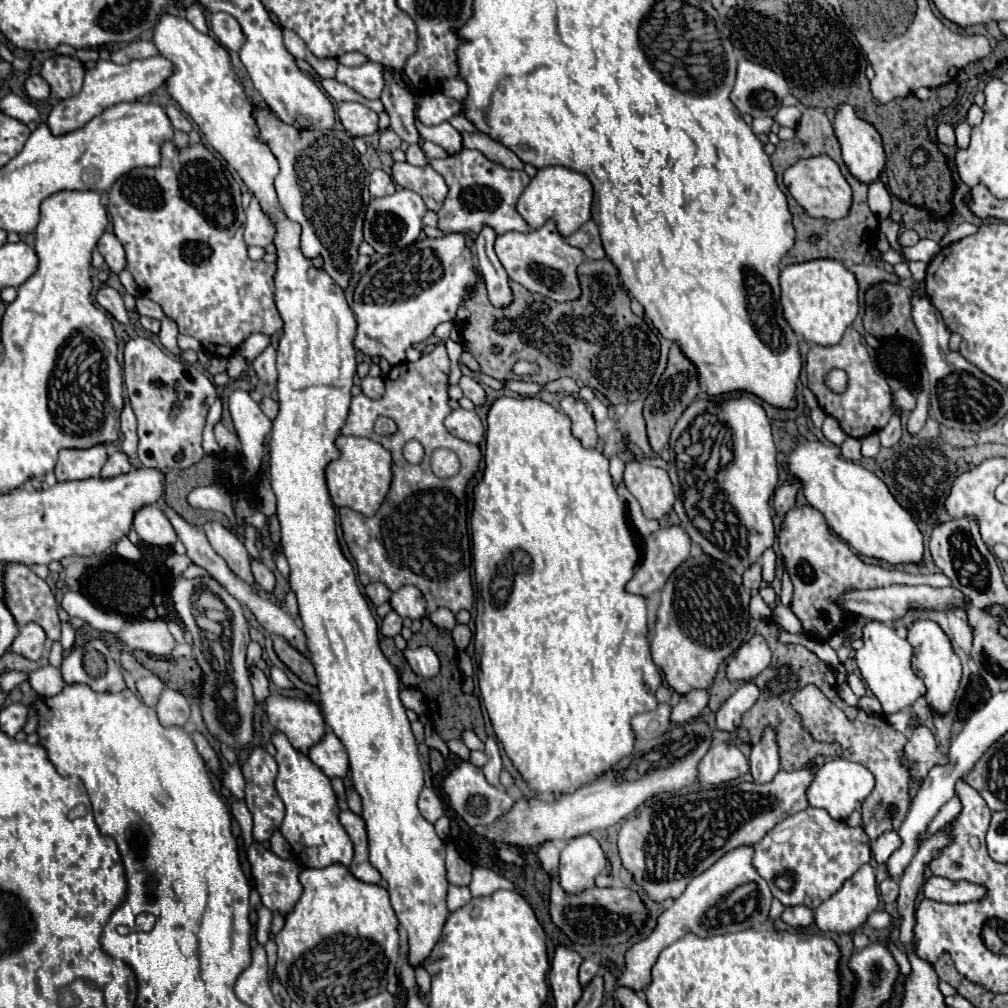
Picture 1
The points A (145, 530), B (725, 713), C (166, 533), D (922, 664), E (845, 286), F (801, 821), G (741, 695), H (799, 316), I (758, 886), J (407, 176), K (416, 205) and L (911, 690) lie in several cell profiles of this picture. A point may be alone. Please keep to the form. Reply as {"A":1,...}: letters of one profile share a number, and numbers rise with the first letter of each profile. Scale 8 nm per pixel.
{"A":1,"B":2,"C":1,"D":3,"E":4,"F":5,"G":2,"H":4,"I":6,"J":7,"K":8,"L":9}

